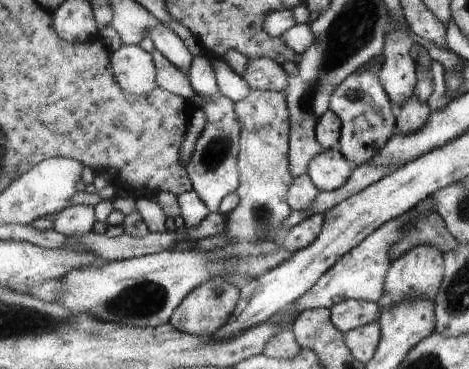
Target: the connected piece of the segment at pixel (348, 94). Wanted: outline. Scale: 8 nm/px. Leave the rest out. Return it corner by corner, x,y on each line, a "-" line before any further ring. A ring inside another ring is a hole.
374,64
364,68
364,70
357,70
352,73
346,80
335,90
331,98
331,109
338,114
342,122
342,136
338,150
340,150
348,160
355,164
355,167
370,163
374,156
380,156
380,152
384,152
388,142
394,136
400,133
399,125
395,117
394,106
390,100
390,96
384,85
380,84
380,72
382,66

